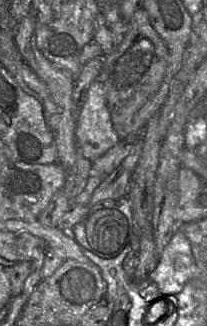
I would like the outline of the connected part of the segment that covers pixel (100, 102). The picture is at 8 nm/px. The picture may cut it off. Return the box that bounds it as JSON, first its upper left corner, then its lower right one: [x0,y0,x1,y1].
[75,79,120,162]

